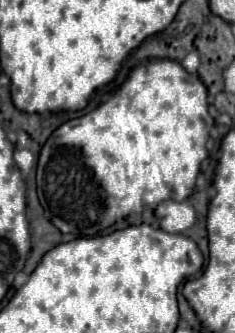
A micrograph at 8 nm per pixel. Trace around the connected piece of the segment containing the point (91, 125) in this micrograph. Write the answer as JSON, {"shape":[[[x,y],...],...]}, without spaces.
{"shape":[[[149,60],[145,64],[137,64],[129,76],[125,78],[125,82],[115,90],[115,94],[109,98],[109,102],[97,106],[95,110],[91,110],[89,114],[83,114],[81,118],[73,118],[67,120],[65,124],[61,124],[45,142],[45,146],[41,148],[39,154],[39,166],[37,166],[37,192],[39,192],[39,202],[45,210],[45,214],[49,216],[49,220],[63,232],[63,234],[73,234],[77,238],[81,236],[93,236],[99,234],[101,230],[109,228],[115,220],[129,216],[131,212],[143,212],[143,194],[147,190],[147,200],[177,200],[183,202],[189,198],[189,194],[195,188],[195,180],[199,174],[199,164],[205,160],[207,156],[207,140],[209,140],[209,130],[213,126],[213,118],[209,116],[207,110],[209,102],[207,102],[207,88],[205,84],[195,76],[185,72],[185,68],[175,62],[175,60]]]}

